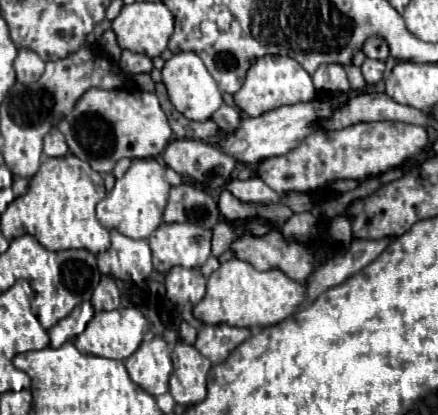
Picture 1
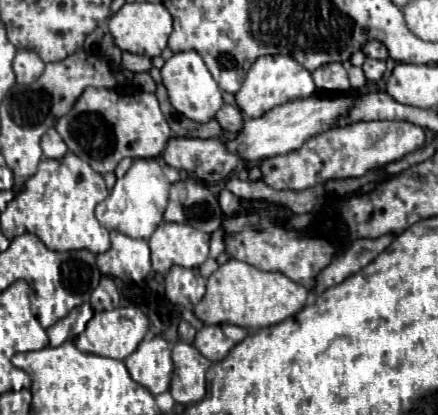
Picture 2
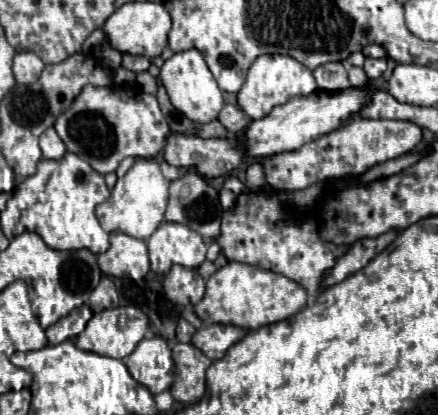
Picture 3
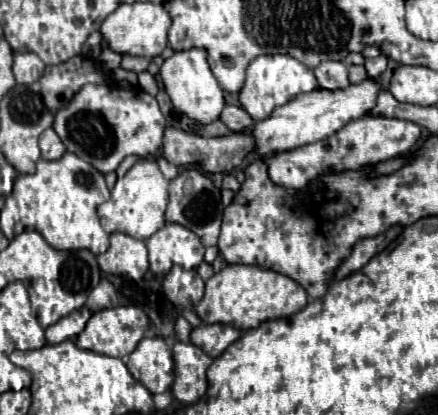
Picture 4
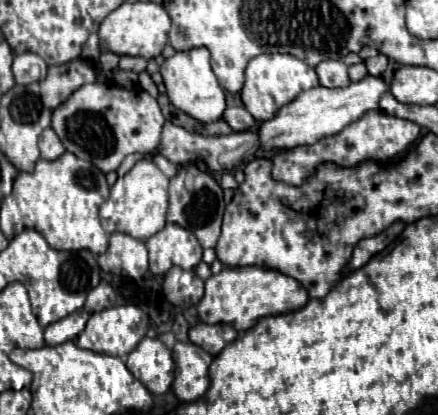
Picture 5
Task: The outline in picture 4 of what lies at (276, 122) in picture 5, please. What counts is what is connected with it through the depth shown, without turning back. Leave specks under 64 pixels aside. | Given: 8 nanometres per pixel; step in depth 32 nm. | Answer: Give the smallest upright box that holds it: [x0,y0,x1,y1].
[252,78,382,154]

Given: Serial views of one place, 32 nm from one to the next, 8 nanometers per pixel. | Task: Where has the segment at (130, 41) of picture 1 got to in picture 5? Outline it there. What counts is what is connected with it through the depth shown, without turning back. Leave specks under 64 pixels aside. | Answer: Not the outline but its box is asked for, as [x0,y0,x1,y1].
[98,2,170,58]

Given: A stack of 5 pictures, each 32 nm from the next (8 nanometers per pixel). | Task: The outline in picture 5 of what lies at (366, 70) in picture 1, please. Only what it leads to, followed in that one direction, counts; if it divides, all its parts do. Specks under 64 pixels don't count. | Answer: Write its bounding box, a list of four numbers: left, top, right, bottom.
[364,54,388,76]

